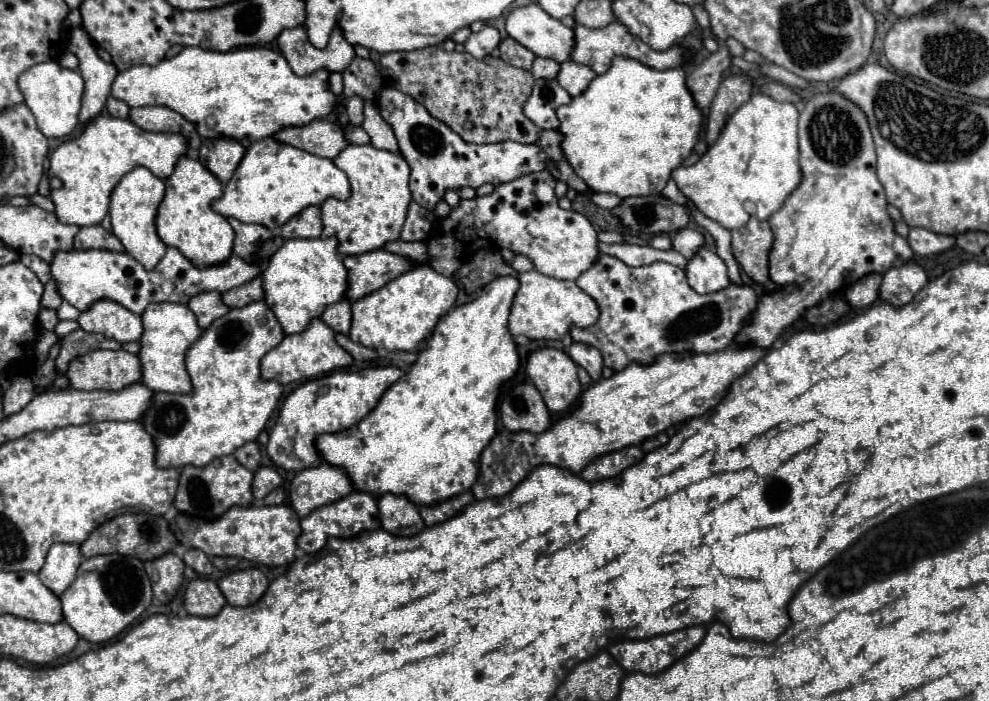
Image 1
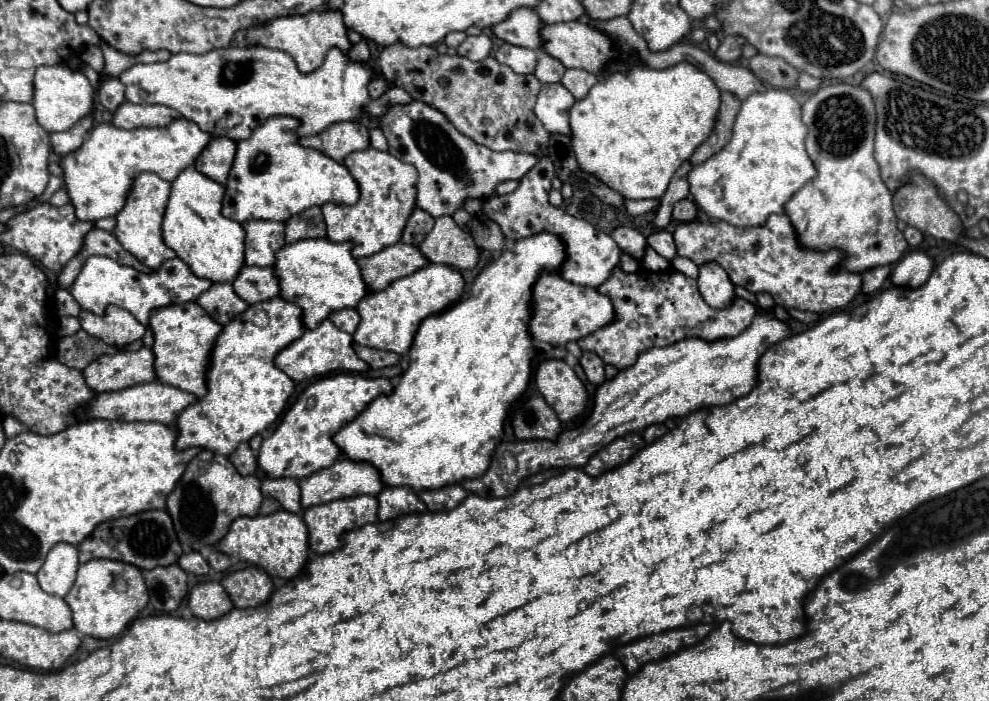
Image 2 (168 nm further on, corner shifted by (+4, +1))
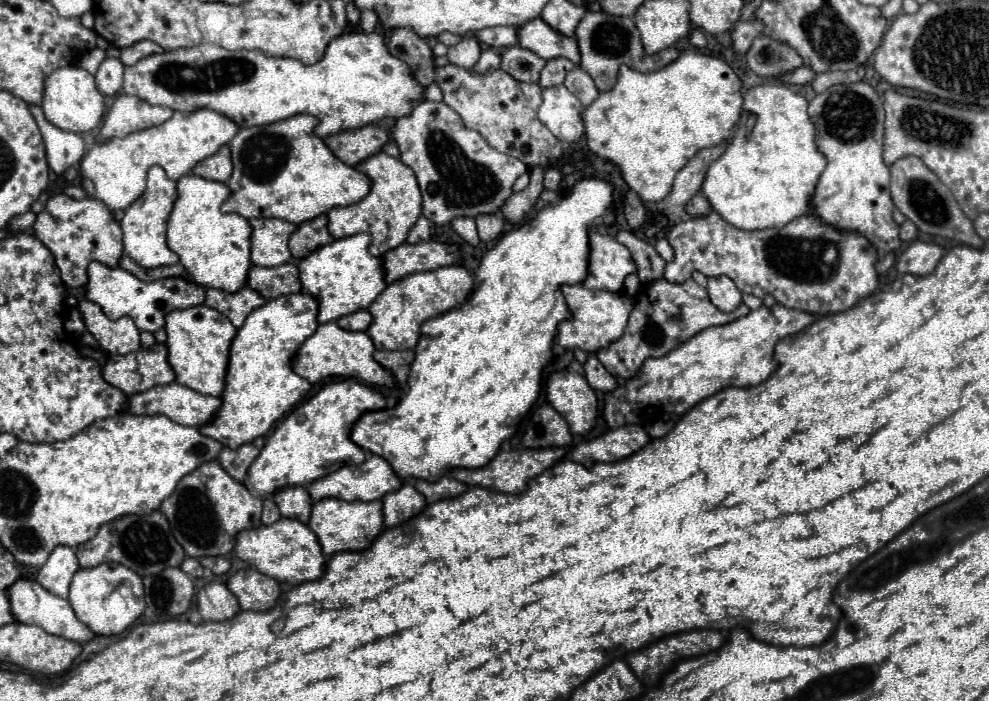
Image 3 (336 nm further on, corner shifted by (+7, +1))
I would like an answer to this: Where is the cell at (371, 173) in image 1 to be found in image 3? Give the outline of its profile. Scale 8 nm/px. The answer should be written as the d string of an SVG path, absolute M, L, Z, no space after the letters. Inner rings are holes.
M378 152L368 160L360 162L356 170L370 178L370 192L358 204L346 208L332 208L328 212L328 232L334 238L346 238L358 232L366 232L372 236L368 250L372 252L372 256L382 256L384 252L400 246L406 240L408 230L420 216L422 210L420 188L412 168L408 168L398 158L392 158L384 152Z

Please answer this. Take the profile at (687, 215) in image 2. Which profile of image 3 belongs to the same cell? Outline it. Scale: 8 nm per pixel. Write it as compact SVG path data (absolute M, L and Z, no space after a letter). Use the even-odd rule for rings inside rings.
M696 194L696 196L684 206L684 210L686 210L688 216L704 216L704 214L708 214L712 208L710 208L708 200L706 200L702 194Z

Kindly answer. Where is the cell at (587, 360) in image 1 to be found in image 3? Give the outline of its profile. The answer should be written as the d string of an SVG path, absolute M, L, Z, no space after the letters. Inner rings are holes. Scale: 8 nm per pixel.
M590 354L586 364L584 364L584 372L586 372L586 380L588 384L594 388L594 390L600 390L600 392L610 392L616 388L616 378L600 364L600 360Z

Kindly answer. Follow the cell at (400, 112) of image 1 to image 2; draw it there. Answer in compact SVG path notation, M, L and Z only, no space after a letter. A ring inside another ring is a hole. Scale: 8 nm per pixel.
M417 100L405 106L391 106L385 116L381 116L381 130L389 142L389 154L417 168L417 208L423 208L433 218L443 214L451 216L471 198L487 200L495 196L499 182L521 180L537 164L537 158L531 154L493 152L473 142L461 134L443 112Z

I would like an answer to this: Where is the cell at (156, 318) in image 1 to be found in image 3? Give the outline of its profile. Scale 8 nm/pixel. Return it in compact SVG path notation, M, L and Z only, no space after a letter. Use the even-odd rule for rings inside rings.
M204 304L172 310L166 316L166 348L168 348L168 364L176 374L176 382L188 386L200 394L220 396L224 390L224 376L228 366L228 348L236 334L236 328L230 320L214 308Z

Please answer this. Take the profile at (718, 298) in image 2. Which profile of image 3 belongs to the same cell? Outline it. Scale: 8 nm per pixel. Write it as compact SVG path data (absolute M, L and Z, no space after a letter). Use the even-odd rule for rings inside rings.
M728 276L708 278L706 290L712 304L716 304L716 308L720 308L722 312L732 312L742 302L740 290L734 286L734 282Z

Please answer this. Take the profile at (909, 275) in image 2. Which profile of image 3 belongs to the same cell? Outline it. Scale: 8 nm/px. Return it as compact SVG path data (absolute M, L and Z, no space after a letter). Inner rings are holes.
M912 242L900 256L896 262L896 270L900 274L912 274L912 276L926 276L930 274L936 264L942 258L942 248L930 242Z

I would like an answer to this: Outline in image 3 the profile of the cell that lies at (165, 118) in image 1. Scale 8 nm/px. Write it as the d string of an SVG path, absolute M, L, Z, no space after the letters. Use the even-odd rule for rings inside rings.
M120 94L104 118L98 142L104 142L108 138L124 138L130 132L158 126L172 114L174 110L166 106L152 106L136 96Z

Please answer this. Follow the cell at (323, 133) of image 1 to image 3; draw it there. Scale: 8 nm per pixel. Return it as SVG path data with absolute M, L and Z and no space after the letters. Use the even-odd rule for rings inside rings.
M374 124L356 130L336 132L324 138L324 144L332 150L332 154L348 166L356 166L368 156L380 152L386 142L388 142L388 132Z

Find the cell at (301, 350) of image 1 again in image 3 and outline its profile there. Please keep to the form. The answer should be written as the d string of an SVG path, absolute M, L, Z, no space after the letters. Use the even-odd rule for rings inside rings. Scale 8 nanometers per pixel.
M328 322L328 324L320 324L316 332L310 338L306 338L306 342L292 358L290 366L298 376L306 378L312 384L326 380L330 376L342 376L342 378L350 376L366 384L392 386L394 384L392 374L372 358L372 352L374 352L374 344L366 332L348 332L348 330L342 330L336 322Z

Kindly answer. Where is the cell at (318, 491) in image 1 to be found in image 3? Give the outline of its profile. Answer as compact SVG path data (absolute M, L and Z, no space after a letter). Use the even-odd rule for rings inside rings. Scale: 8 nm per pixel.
M368 456L368 460L364 460L362 464L350 464L350 466L342 466L340 470L320 478L320 480L314 480L310 486L308 486L308 494L310 498L316 502L316 500L322 500L322 498L338 498L338 500L364 500L364 502L370 502L370 500L380 500L384 498L388 492L400 488L402 480L394 474L394 470L390 468L390 464L380 458L380 456Z

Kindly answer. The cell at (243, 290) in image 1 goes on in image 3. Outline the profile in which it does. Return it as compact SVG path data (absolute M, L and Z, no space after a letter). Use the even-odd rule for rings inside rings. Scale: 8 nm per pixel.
M282 264L276 268L252 266L248 272L248 288L256 290L266 300L300 292L298 268L296 264Z

